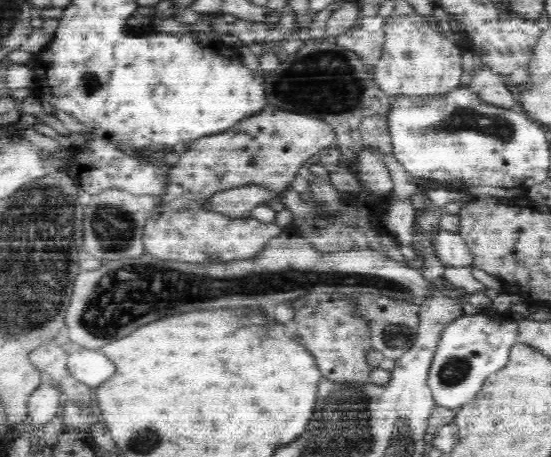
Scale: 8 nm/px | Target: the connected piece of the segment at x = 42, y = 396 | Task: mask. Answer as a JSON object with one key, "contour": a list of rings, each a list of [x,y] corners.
{"contour":[[[42,383],[29,397],[27,424],[32,430],[45,426],[55,415],[61,413],[62,407],[63,396],[59,388]]]}

